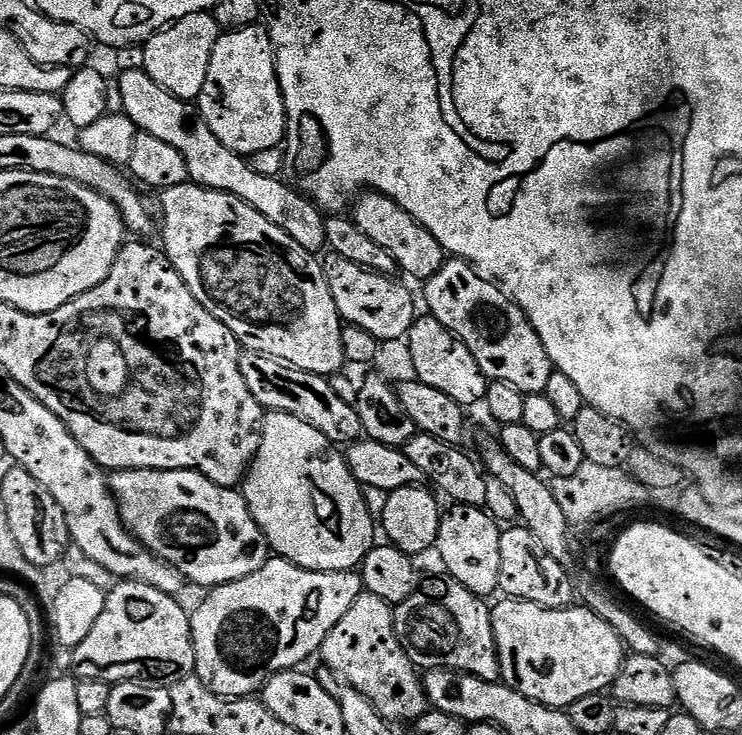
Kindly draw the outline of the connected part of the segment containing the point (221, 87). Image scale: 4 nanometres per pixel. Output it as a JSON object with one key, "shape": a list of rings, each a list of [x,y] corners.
{"shape":[[[257,22],[242,30],[220,35],[214,46],[214,54],[210,54],[210,70],[206,70],[206,86],[202,86],[198,107],[201,118],[206,126],[210,126],[214,138],[239,156],[250,158],[258,154],[258,150],[278,148],[285,143],[288,115],[276,73],[276,51],[263,23]]]}

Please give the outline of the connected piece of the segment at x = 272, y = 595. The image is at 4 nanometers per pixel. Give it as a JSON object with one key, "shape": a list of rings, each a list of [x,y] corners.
{"shape":[[[270,558],[254,574],[211,589],[195,605],[190,616],[196,655],[194,674],[211,692],[229,700],[255,697],[267,680],[279,672],[299,669],[303,660],[315,657],[326,642],[326,634],[342,622],[346,610],[354,606],[363,591],[364,581],[359,571],[315,572],[283,558]]]}

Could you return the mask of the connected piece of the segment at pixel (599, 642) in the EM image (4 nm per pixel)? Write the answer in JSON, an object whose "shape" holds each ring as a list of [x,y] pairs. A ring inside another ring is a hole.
{"shape":[[[501,599],[497,608],[491,609],[496,649],[500,658],[500,675],[518,694],[526,694],[539,704],[567,710],[578,698],[611,689],[626,659],[625,643],[615,630],[585,606],[570,608],[543,608],[525,600]]]}

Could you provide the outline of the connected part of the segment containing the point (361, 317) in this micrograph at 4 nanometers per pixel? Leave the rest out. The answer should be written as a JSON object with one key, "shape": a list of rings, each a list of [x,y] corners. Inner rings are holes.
{"shape":[[[331,254],[325,255],[322,263],[334,306],[344,324],[362,326],[362,330],[370,330],[370,334],[381,341],[407,337],[410,326],[417,318],[418,309],[403,279],[392,280],[396,278],[382,272],[371,272],[354,262],[346,262],[346,258]]]}

